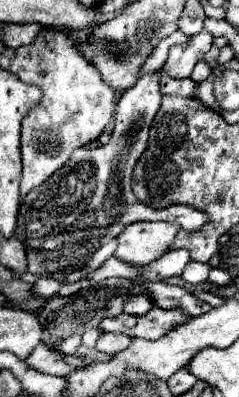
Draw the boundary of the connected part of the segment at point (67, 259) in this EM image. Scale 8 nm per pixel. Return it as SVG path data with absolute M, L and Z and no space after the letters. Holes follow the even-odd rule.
M202 29L198 35L188 37L186 43L174 45L170 49L170 57L166 65L136 81L128 91L124 91L116 105L116 119L114 119L114 133L110 143L96 147L80 147L72 153L72 159L48 179L40 187L32 189L22 205L18 215L18 225L46 225L58 227L58 235L46 239L46 269L52 269L54 279L64 279L64 275L82 269L90 263L92 255L98 251L98 245L114 239L128 223L136 221L178 221L184 231L200 231L210 219L202 211L188 207L188 205L170 205L164 209L154 209L136 199L132 193L132 171L146 151L148 131L152 119L160 107L160 73L170 73L172 77L190 77L194 65L204 59L204 55L212 47L212 35ZM60 257L60 259L56 259ZM58 263L58 271L56 271Z

